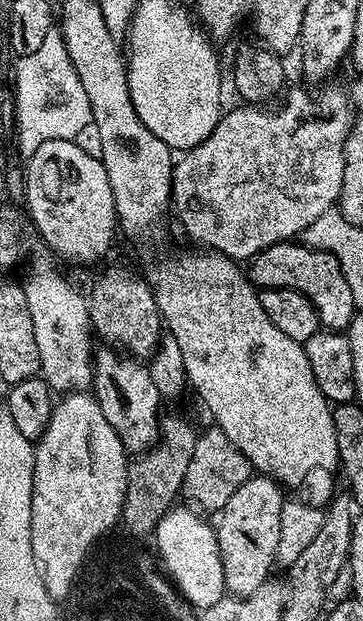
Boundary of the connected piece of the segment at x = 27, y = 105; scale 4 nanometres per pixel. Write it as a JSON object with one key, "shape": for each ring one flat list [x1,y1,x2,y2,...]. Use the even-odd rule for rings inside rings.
{"shape":[[59,31,46,34,39,50,34,54,26,54,19,57,18,64,22,67,16,72,16,148,24,155,31,158,42,146,42,142,54,142,55,140,76,140,79,132,84,127,92,124,92,111,90,110,90,98,86,98,86,90,78,78,78,70,74,70,74,62,66,54,66,46]]}

